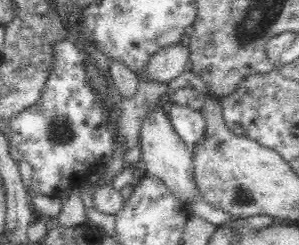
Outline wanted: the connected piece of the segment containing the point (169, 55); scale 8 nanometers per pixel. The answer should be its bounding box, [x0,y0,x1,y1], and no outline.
[141,44,189,83]

